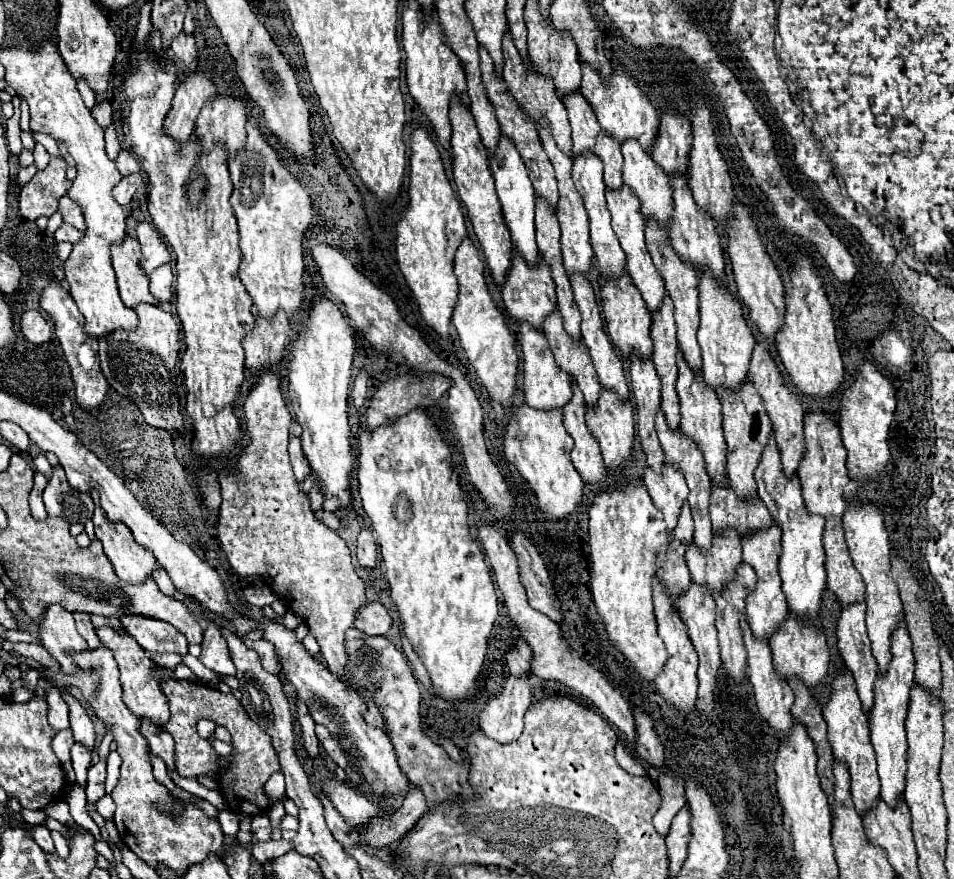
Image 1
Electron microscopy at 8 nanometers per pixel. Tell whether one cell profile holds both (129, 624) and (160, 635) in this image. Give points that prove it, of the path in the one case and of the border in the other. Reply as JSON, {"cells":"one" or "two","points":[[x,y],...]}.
{"cells":"one","points":[[145,624]]}

